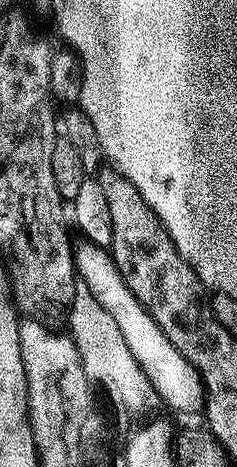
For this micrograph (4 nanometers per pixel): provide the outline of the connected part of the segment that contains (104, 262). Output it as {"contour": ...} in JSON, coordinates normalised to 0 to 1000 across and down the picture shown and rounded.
{"contour":[[[359,516],[342,527],[325,525],[308,535],[308,565],[329,595],[350,600],[354,617],[371,619],[422,653],[485,683],[502,698],[502,711],[519,715],[519,726],[536,726],[536,743],[553,743],[553,760],[603,786],[603,794],[624,803],[629,818],[662,835],[684,852],[713,857],[713,867],[730,876],[751,876],[764,884],[844,887],[865,874],[865,822],[848,816],[840,794],[785,764],[688,717],[671,692],[637,683],[637,675],[570,640],[570,632],[536,615],[536,606],[515,597],[511,582],[494,578],[494,567],[477,559],[456,531],[422,533],[409,525]]]}

